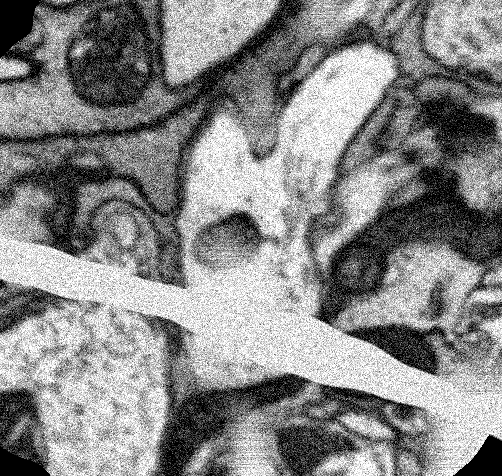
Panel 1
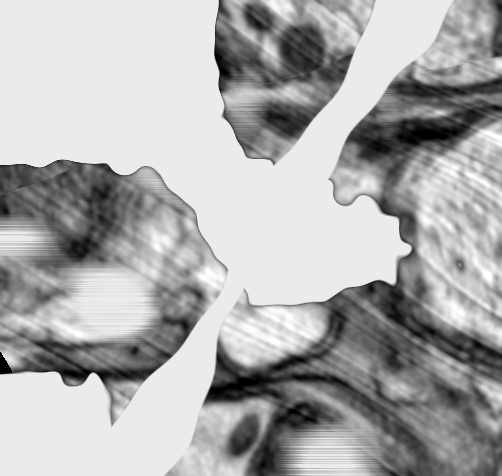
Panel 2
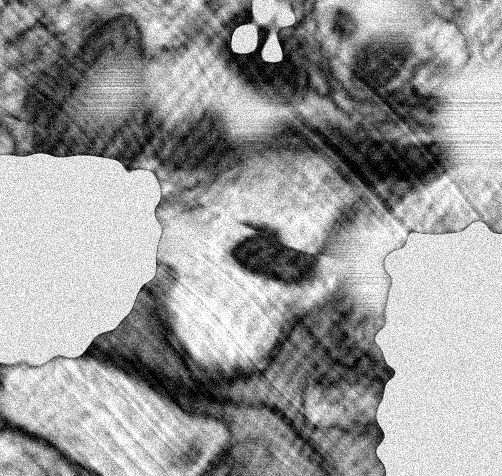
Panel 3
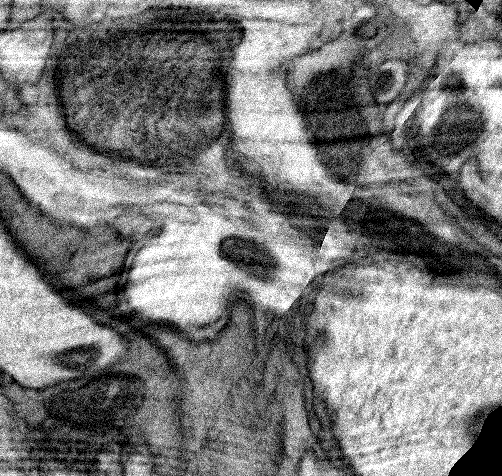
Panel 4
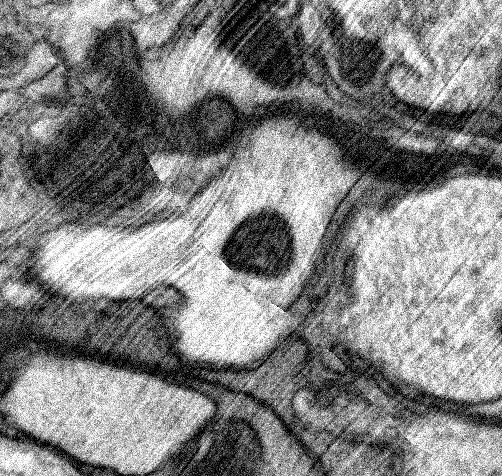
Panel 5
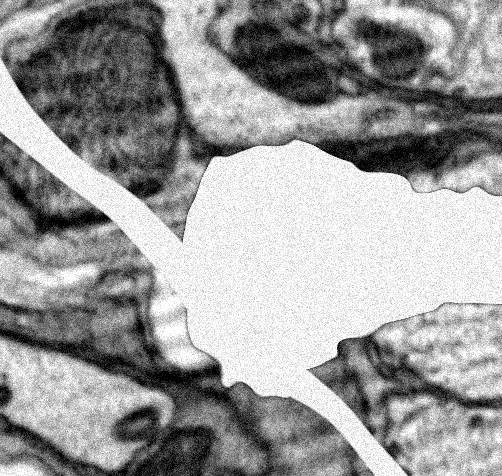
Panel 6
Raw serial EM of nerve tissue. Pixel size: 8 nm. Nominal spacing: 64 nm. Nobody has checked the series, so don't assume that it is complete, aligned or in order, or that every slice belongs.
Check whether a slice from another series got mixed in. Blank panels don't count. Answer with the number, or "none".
none

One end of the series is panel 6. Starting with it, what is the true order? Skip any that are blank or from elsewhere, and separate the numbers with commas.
6, 4, 2, 3, 5, 1

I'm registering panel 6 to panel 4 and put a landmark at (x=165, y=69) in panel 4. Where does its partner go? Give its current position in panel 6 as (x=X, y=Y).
(x=105, y=77)

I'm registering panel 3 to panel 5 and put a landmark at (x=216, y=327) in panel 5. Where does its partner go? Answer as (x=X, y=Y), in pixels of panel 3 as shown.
(x=216, y=308)

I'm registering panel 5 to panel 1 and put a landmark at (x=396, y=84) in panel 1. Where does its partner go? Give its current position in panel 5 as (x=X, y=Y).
(x=75, y=218)

